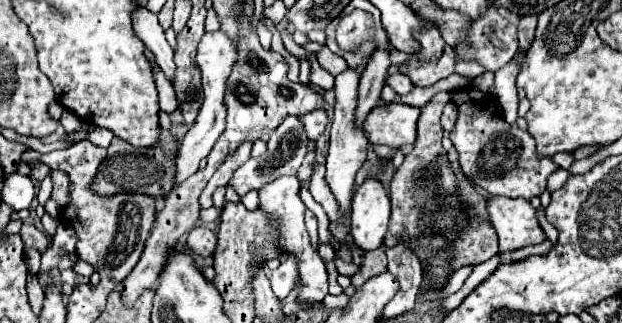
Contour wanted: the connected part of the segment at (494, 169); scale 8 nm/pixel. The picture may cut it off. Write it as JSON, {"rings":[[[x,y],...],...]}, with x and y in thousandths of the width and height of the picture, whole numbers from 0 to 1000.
{"rings":[[[748,266],[728,285],[728,322],[735,328],[735,378],[725,402],[725,440],[738,471],[738,508],[744,539],[767,576],[786,588],[793,607],[844,613],[854,619],[876,594],[883,539],[899,526],[886,489],[863,495],[860,440],[850,409],[831,384],[812,378],[805,359],[796,297],[773,285],[760,266]]]}

